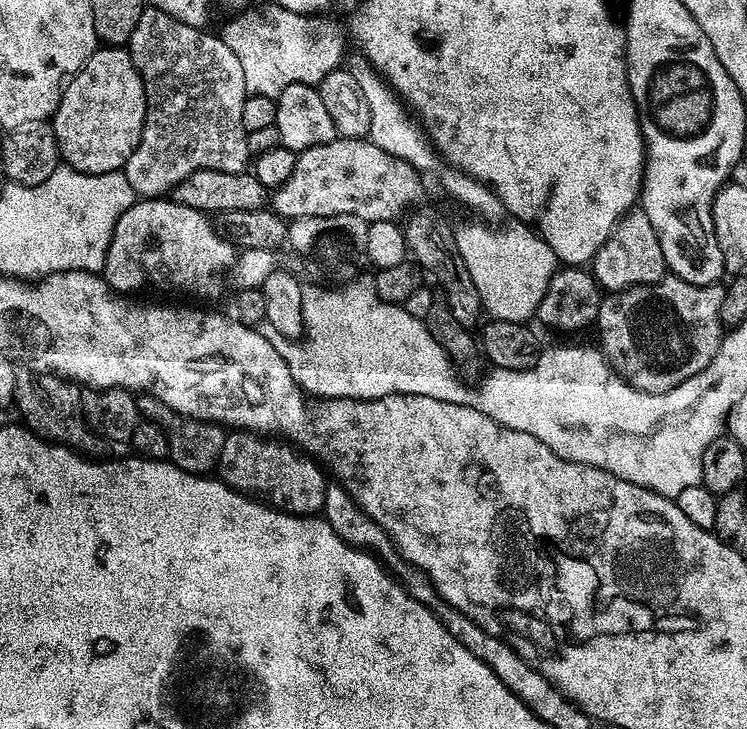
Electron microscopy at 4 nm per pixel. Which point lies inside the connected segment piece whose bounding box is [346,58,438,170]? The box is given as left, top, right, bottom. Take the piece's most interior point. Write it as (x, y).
(391, 127)

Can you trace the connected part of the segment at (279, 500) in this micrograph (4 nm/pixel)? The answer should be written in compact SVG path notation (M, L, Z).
M232 430L222 442L218 465L219 479L245 496L259 498L273 508L295 516L314 516L324 511L326 490L330 483L325 469L313 457L291 442L264 434Z

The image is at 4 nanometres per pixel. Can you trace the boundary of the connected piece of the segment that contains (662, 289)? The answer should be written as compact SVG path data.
M665 274L653 284L609 292L600 301L598 347L608 359L613 372L617 372L630 386L643 392L668 392L686 382L686 378L698 374L698 370L710 366L714 354L718 354L720 341L726 335L725 325L720 319L724 290L723 283L691 284L677 276Z

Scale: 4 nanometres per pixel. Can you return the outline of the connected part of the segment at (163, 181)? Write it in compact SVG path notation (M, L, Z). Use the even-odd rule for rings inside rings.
M151 6L145 7L142 18L138 18L138 26L134 26L134 34L130 34L127 42L127 50L132 56L134 66L140 71L140 77L146 90L146 122L142 126L142 138L130 154L128 161L124 163L123 173L130 182L130 186L140 198L160 198L171 193L182 178L194 174L194 170L226 170L227 172L242 172L249 167L250 153L248 150L248 132L242 126L242 102L248 97L245 79L242 74L241 63L238 62L237 55L224 42L219 35L211 36L204 28L195 28L186 22L179 20L177 16L163 12Z

